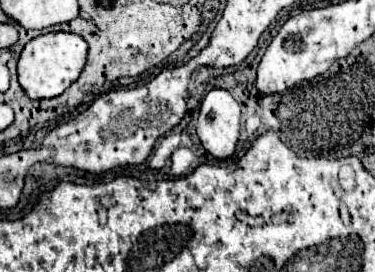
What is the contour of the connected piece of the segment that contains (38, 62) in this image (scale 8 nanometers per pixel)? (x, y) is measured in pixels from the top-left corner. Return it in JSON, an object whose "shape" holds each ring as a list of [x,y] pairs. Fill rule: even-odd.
{"shape":[[[47,32],[29,40],[21,52],[17,74],[29,98],[55,98],[65,92],[81,74],[87,60],[87,42],[71,32]]]}

